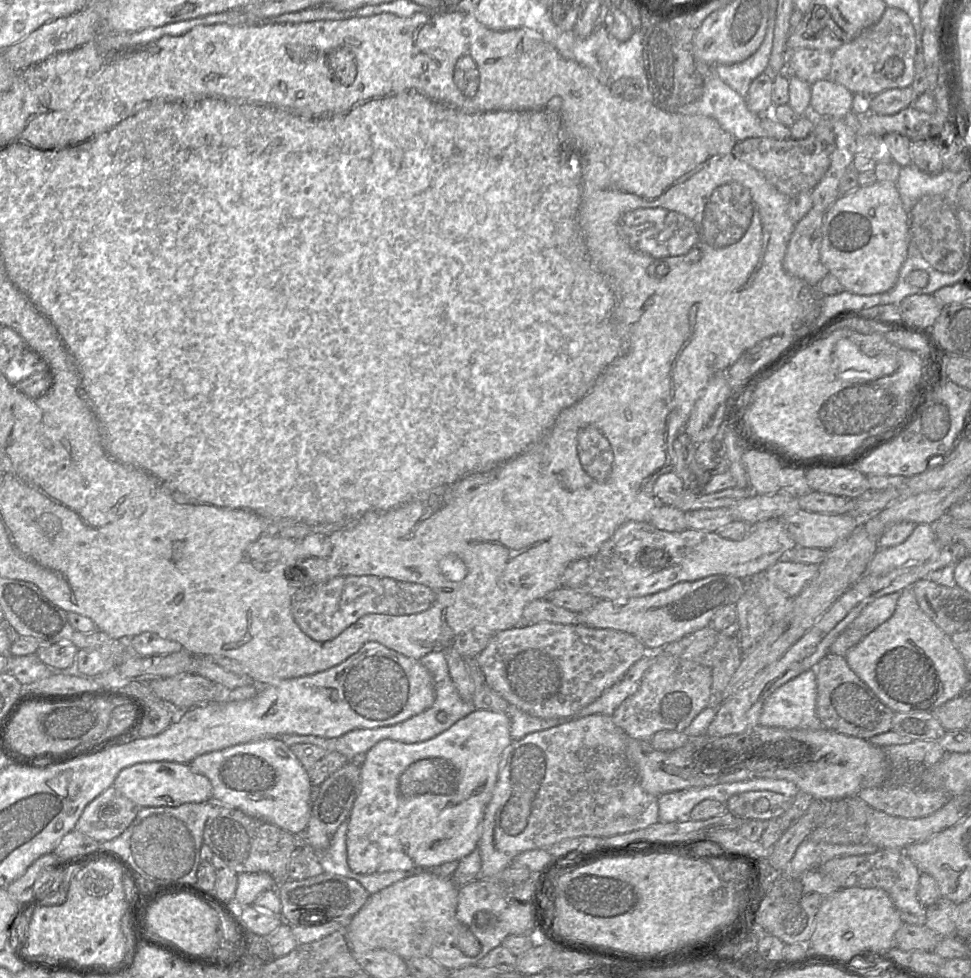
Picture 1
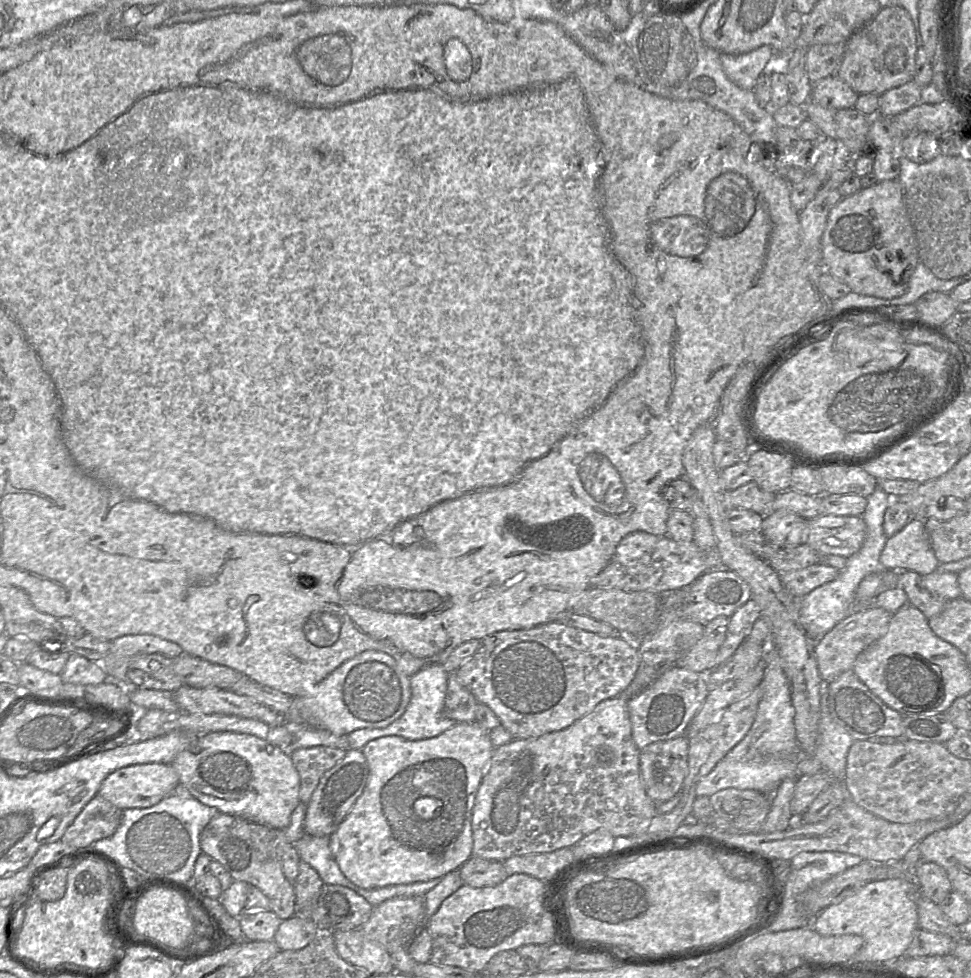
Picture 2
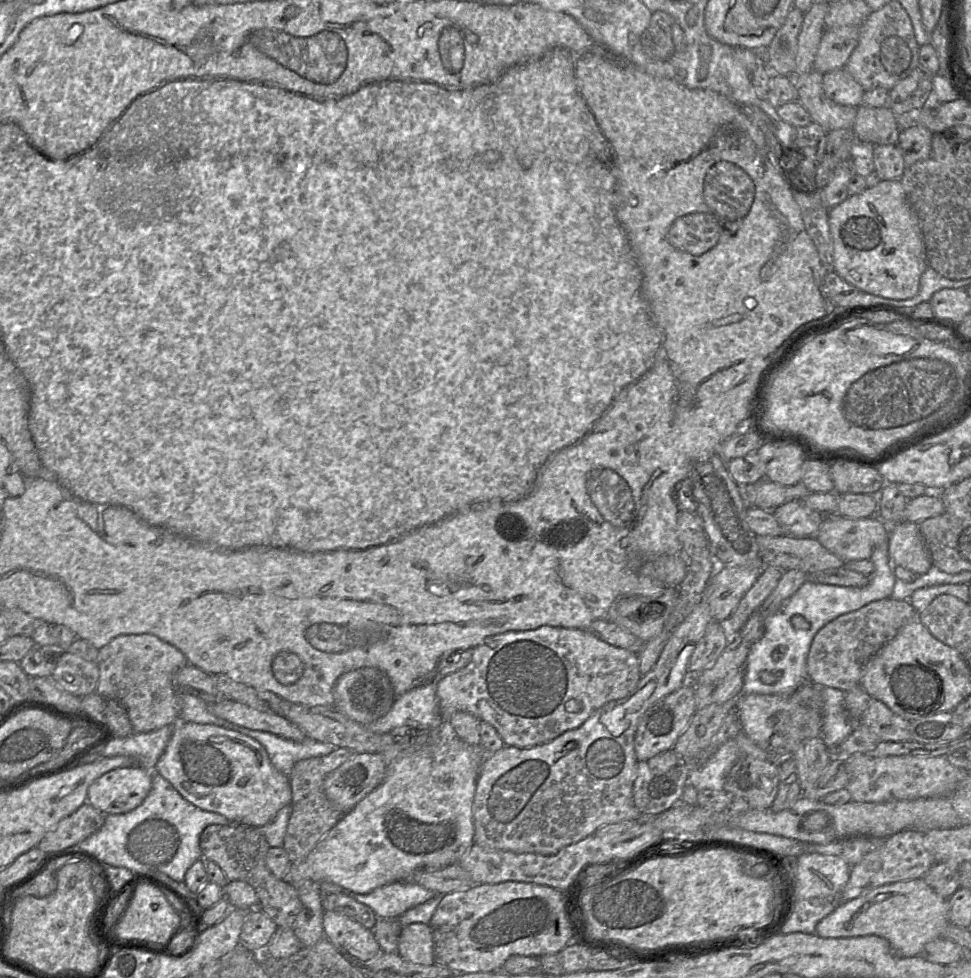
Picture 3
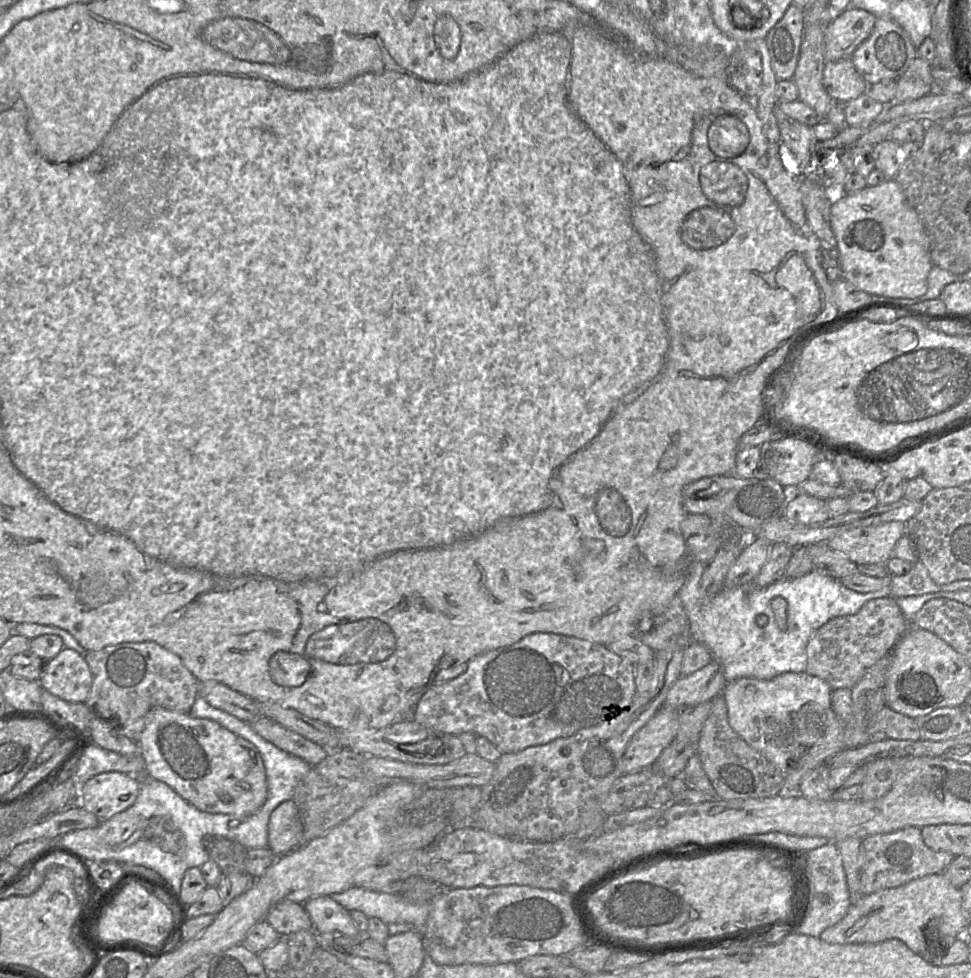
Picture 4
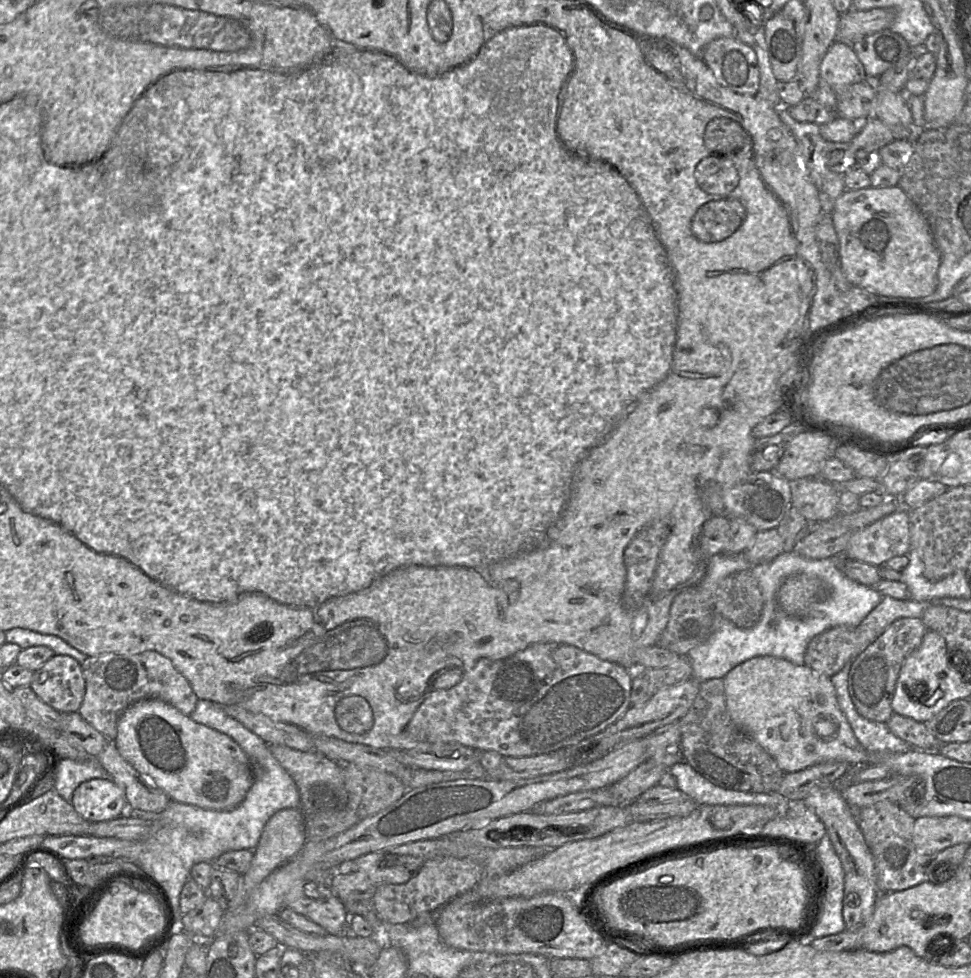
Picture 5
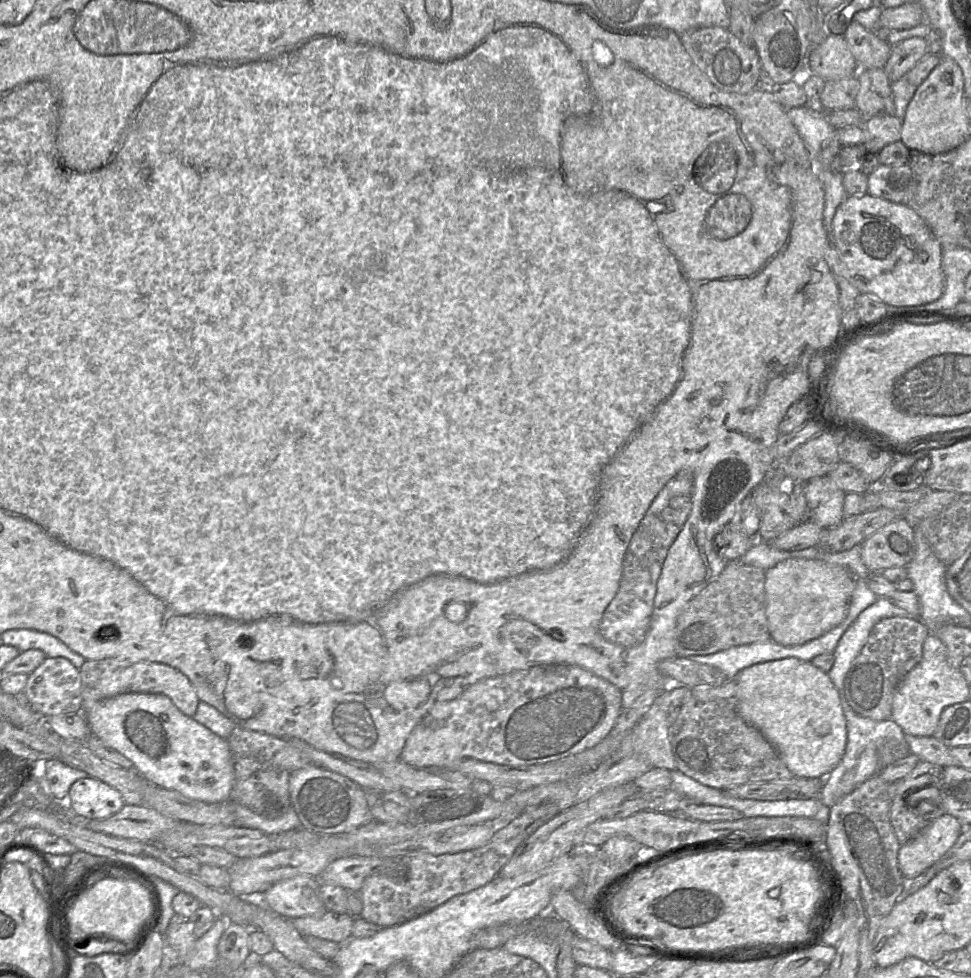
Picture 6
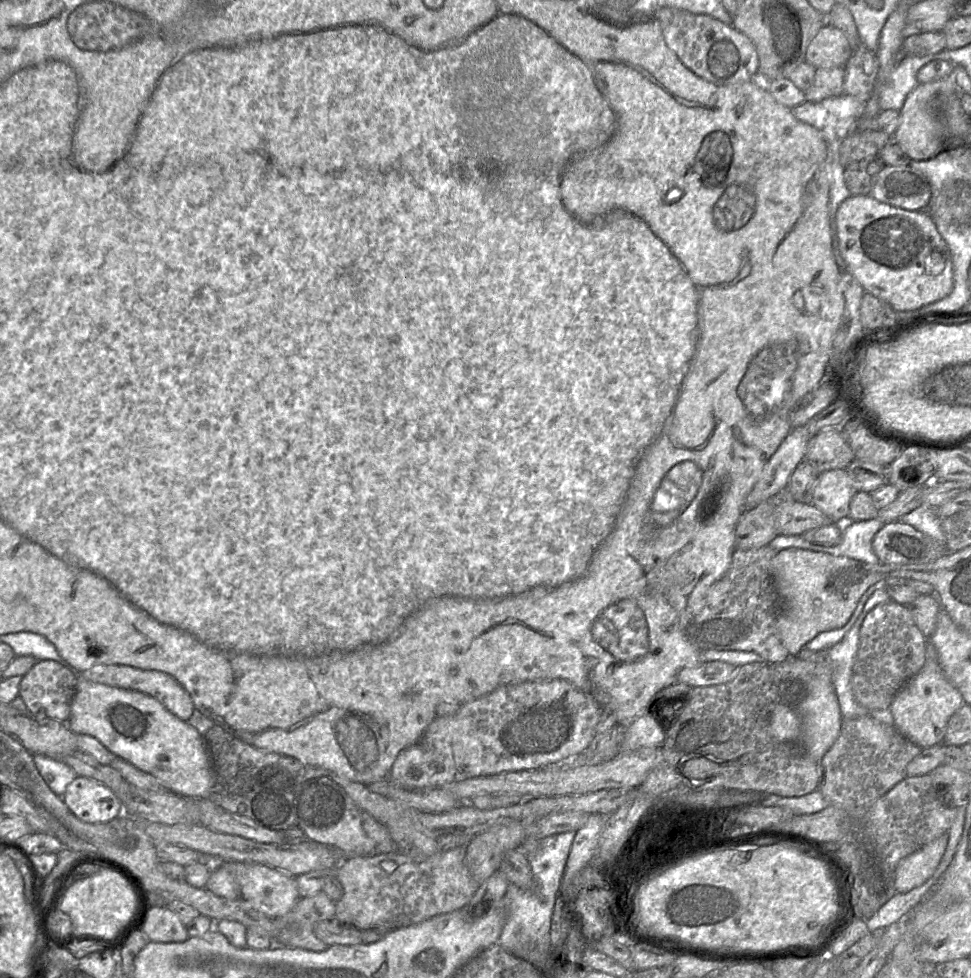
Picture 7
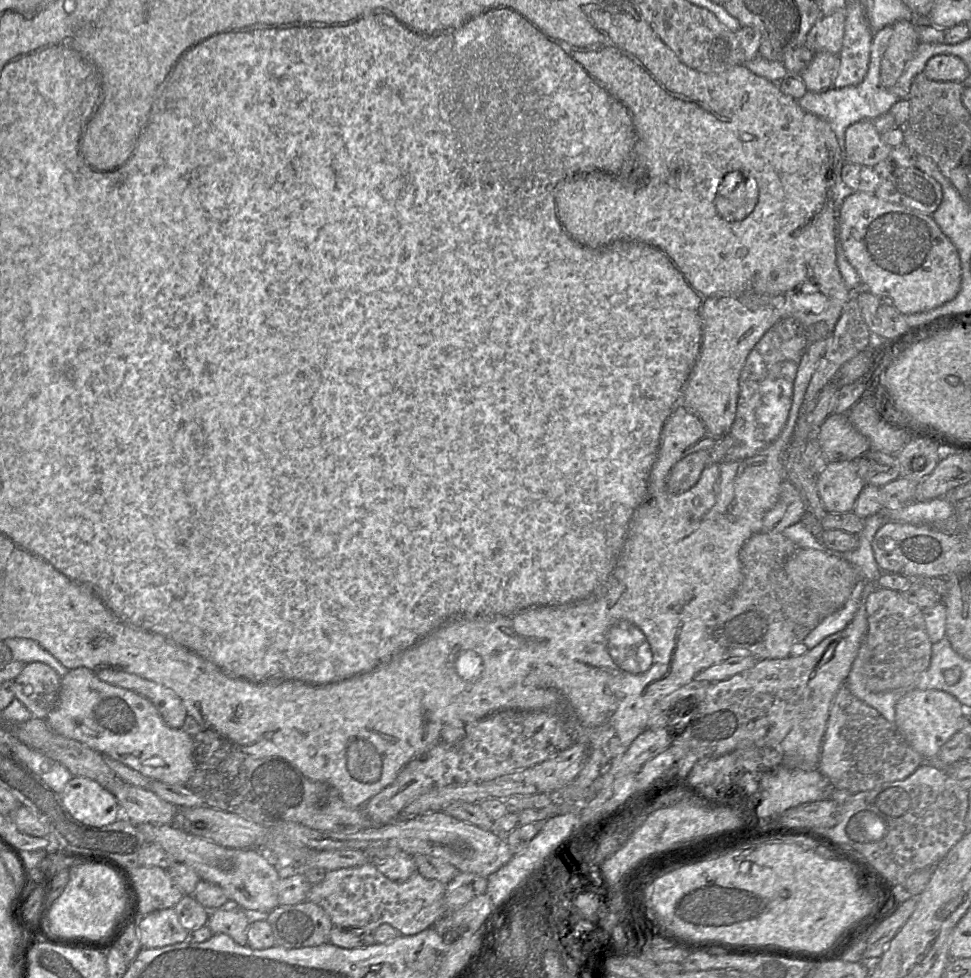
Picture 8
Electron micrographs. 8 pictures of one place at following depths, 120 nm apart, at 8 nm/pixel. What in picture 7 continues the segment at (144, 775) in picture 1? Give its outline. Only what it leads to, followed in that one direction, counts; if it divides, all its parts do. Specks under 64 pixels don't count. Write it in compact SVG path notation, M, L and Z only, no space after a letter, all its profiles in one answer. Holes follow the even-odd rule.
M78 776L66 788L63 801L83 822L109 822L123 814L123 803L102 782Z

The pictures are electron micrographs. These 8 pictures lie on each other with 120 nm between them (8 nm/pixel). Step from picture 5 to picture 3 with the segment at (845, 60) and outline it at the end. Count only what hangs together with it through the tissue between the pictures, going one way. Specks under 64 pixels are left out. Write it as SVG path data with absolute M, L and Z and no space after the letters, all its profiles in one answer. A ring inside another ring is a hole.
M845 67L823 74L822 87L825 95L837 104L862 105L865 90Z

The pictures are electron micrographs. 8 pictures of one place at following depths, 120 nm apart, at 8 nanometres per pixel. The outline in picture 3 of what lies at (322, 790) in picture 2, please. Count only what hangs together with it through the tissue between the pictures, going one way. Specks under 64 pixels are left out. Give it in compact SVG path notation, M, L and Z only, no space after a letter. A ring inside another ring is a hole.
M354 753L326 776L325 794L347 813L382 783L386 769L386 759L382 753Z

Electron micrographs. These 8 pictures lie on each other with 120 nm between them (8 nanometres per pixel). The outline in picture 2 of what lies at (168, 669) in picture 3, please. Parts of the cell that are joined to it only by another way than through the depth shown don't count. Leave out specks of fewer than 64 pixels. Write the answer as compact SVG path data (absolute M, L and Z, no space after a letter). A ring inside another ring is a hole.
M151 634L125 635L110 642L111 652L123 657L160 654L174 659L184 653L176 643Z

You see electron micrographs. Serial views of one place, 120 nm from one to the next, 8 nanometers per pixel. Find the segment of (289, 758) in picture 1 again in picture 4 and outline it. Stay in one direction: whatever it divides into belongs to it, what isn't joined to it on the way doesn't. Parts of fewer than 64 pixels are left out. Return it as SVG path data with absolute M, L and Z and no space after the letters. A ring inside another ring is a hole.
M156 707L147 713L145 727L137 743L145 762L146 773L167 784L202 812L232 815L242 821L256 813L266 801L266 771L258 749L213 720L192 718L187 713Z

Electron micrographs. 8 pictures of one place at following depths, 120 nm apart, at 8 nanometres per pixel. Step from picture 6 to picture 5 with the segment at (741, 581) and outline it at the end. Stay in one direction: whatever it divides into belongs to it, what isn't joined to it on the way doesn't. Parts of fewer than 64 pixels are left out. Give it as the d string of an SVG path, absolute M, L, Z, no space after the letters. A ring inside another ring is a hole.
M749 570L726 576L718 583L715 590L705 590L700 586L688 589L674 598L668 623L656 645L680 656L686 656L691 649L710 637L715 614L721 614L739 628L749 629L758 623L763 604L760 585Z

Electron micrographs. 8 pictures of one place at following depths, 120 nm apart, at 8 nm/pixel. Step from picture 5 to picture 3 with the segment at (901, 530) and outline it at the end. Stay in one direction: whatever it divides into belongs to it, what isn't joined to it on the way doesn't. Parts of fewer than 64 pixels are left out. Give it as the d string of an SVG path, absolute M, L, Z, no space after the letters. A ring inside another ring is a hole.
M877 516L823 520L815 537L827 550L845 561L870 559L876 547L888 541L890 526Z

